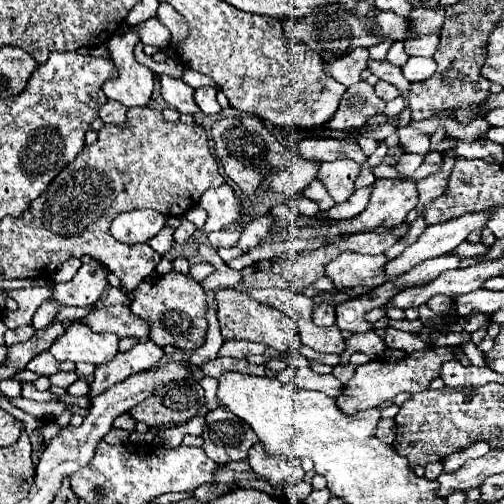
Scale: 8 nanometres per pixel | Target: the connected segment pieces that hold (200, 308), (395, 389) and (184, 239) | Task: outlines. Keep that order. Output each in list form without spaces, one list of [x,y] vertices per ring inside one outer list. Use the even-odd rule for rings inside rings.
[[[170,271],[154,281],[144,281],[134,289],[134,301],[130,305],[134,315],[140,315],[150,325],[150,339],[160,345],[174,345],[176,349],[198,349],[206,337],[206,293],[198,281],[190,275]]]
[[[432,347],[428,351],[410,353],[400,363],[388,363],[384,359],[378,359],[368,365],[358,365],[354,371],[354,377],[342,389],[336,403],[338,403],[340,411],[344,411],[346,415],[354,415],[354,413],[360,413],[360,411],[366,411],[372,407],[380,407],[386,401],[392,401],[402,391],[410,391],[410,393],[426,391],[430,381],[440,377],[442,365],[450,359],[456,359],[454,347]]]
[[[182,219],[182,225],[174,231],[174,241],[176,243],[188,243],[192,239],[194,231],[196,231],[196,225],[190,223],[188,219]]]

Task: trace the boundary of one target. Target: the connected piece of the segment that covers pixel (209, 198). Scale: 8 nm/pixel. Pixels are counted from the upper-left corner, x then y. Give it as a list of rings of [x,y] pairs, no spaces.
[[[226,183],[216,189],[208,189],[200,199],[200,207],[204,207],[204,211],[208,213],[206,225],[200,229],[204,233],[220,231],[220,229],[236,223],[236,219],[240,217],[240,203],[238,203],[232,187]]]

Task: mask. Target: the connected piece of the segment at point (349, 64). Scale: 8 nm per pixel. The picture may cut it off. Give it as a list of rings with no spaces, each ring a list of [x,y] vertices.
[[[356,49],[340,59],[324,63],[324,71],[328,71],[328,75],[332,75],[338,83],[350,87],[360,81],[360,73],[366,69],[368,59],[368,49]]]

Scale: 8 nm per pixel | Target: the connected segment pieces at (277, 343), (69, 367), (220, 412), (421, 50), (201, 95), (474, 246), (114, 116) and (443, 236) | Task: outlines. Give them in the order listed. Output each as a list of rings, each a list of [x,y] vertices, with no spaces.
[[[220,289],[216,291],[216,305],[218,305],[218,321],[220,331],[224,339],[236,339],[264,343],[276,351],[296,351],[296,337],[300,337],[298,327],[290,317],[286,317],[282,311],[258,303],[250,295],[236,291],[236,289]]]
[[[44,351],[44,353],[36,355],[36,357],[26,365],[26,369],[34,371],[34,373],[38,373],[38,375],[50,377],[50,375],[54,375],[54,373],[58,373],[58,371],[74,371],[74,363],[68,363],[68,361],[60,363],[60,361],[56,361],[48,351]]]
[[[218,407],[206,415],[202,439],[202,449],[216,463],[246,461],[248,449],[258,443],[256,433],[226,407]]]
[[[422,35],[422,37],[412,37],[404,41],[406,53],[408,55],[418,55],[418,57],[432,57],[436,47],[438,47],[438,35]]]
[[[198,87],[194,93],[194,99],[198,103],[198,107],[202,109],[204,115],[216,115],[222,111],[222,107],[216,101],[216,89],[214,87]]]
[[[462,243],[454,253],[458,257],[474,257],[474,255],[484,255],[486,251],[490,251],[490,245],[484,245],[484,243]]]
[[[106,101],[102,107],[100,107],[100,119],[104,123],[114,123],[114,125],[124,125],[126,123],[126,107],[118,101]]]
[[[478,211],[426,227],[426,231],[420,235],[420,239],[414,245],[406,247],[402,255],[398,255],[396,259],[384,265],[386,277],[394,279],[426,259],[454,251],[474,229],[484,229],[488,219],[490,219],[490,211]]]

